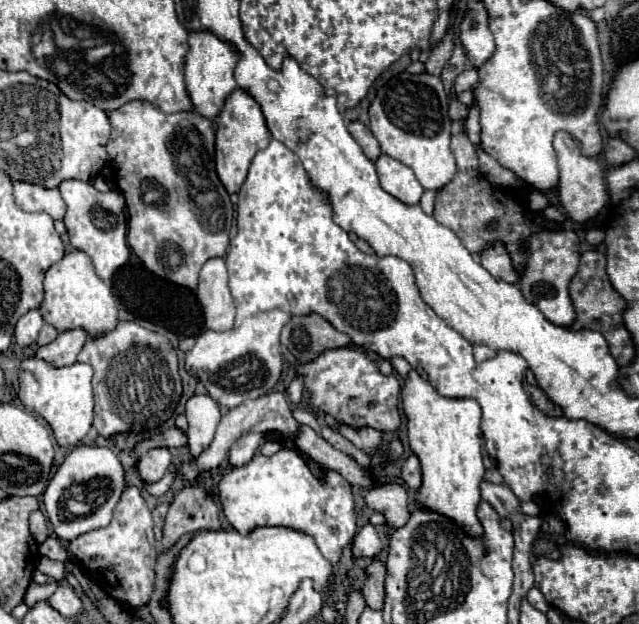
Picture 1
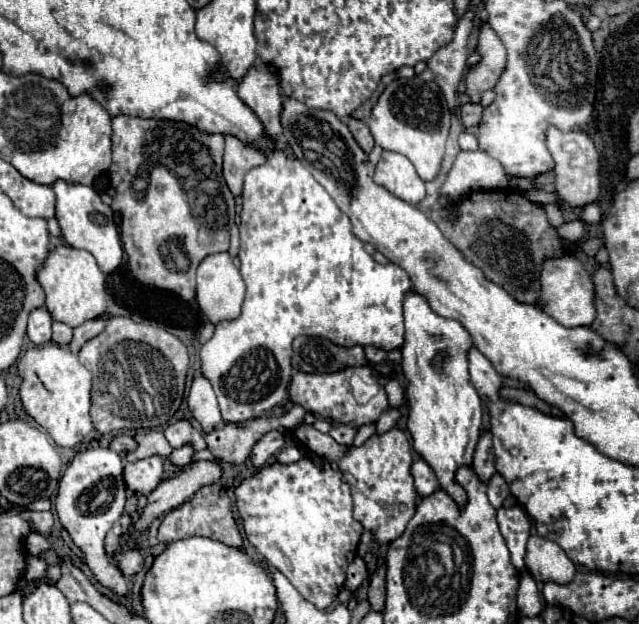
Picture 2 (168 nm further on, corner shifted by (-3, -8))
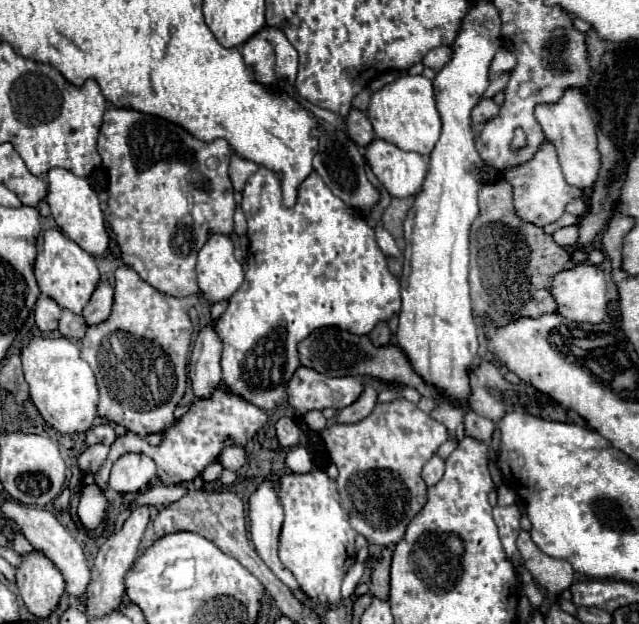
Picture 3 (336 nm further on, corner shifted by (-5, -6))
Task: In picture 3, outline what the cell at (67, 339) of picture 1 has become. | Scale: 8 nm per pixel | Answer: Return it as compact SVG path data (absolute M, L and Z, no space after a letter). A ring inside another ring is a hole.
M101 280L95 294L91 296L89 304L83 310L83 320L85 320L87 326L101 324L101 322L105 322L109 318L111 306L113 306L113 296L115 296L113 288L105 280Z

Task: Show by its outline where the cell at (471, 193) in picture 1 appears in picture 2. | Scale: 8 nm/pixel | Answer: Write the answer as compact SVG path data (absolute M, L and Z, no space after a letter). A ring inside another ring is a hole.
M481 190L481 192L471 192L471 194L467 194L467 198L463 198L461 216L455 222L445 220L441 216L441 212L443 210L433 210L431 220L441 228L445 238L465 256L465 260L469 260L471 264L481 268L481 272L485 274L487 280L505 288L509 292L509 296L513 296L517 302L535 304L539 300L539 292L541 292L539 274L541 274L543 262L547 258L563 256L561 238L559 238L557 230L549 226L545 210L539 204L533 204L531 200L527 200L523 194L519 194L515 190L507 190L507 192L505 190Z

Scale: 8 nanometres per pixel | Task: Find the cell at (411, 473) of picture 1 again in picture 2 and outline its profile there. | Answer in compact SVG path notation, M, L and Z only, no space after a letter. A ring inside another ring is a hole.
M417 460L411 468L413 478L415 478L415 488L421 496L429 496L439 488L439 480L433 472L433 468L425 460Z

